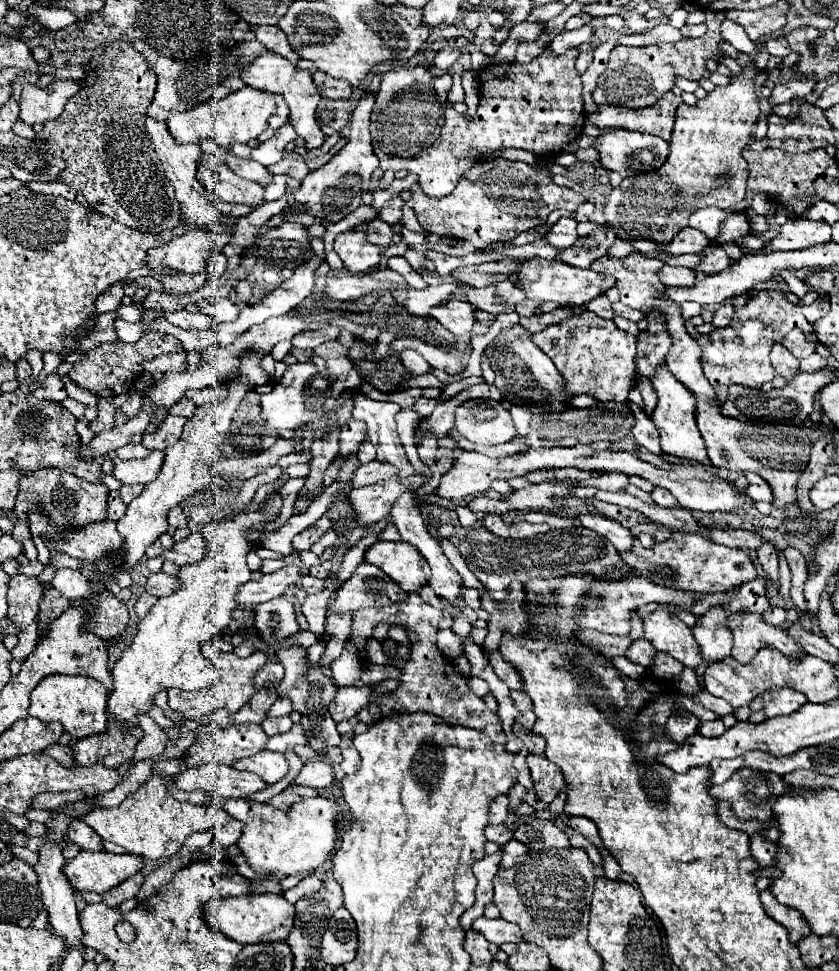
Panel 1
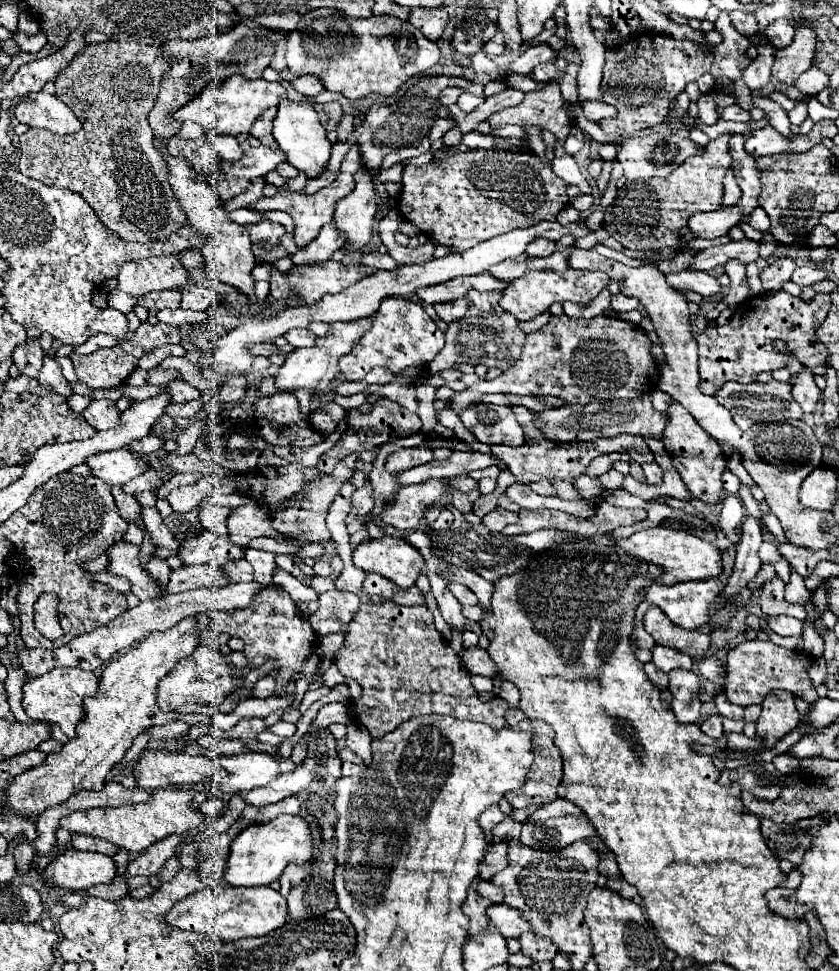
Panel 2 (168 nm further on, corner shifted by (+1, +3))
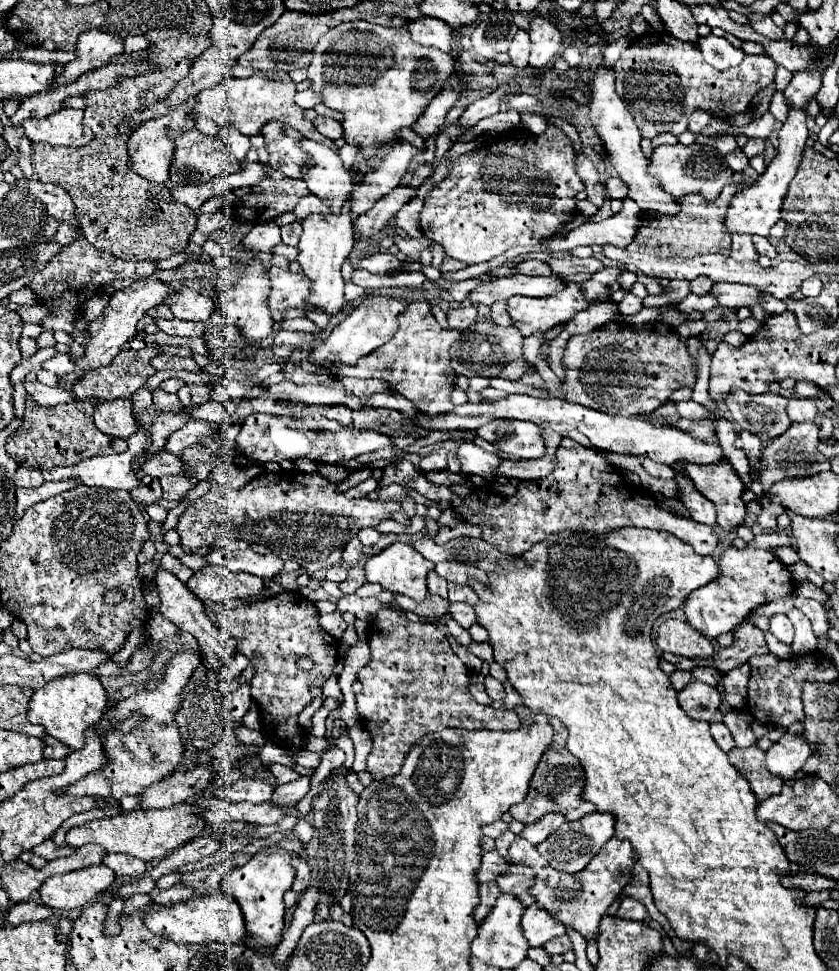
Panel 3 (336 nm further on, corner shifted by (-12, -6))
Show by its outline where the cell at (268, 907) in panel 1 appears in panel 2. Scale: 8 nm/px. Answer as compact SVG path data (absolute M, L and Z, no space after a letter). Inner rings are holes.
M256 886L256 888L204 888L178 904L168 912L168 924L192 930L208 936L216 936L224 942L234 942L240 938L250 936L264 936L276 928L282 928L288 920L288 906L286 898L280 892L272 890L270 886Z

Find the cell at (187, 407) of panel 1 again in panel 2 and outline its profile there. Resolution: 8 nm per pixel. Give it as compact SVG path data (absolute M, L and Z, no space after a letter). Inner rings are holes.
M182 380L170 384L170 394L172 394L172 402L176 402L176 404L200 398L200 392L194 386L190 386L188 382L182 382Z

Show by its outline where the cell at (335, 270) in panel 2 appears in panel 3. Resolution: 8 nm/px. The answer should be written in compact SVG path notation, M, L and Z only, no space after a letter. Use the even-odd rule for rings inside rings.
M271 267L269 281L271 281L271 293L267 305L271 311L307 309L307 279L301 273Z

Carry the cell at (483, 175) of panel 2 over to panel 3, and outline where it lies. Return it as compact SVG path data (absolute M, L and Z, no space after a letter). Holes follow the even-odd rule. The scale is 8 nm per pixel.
M547 121L547 131L533 135L521 127L501 133L471 153L459 155L449 165L449 175L427 195L421 211L421 231L429 241L443 245L447 257L469 265L489 261L511 247L531 247L551 237L567 219L575 217L575 195L585 185L575 167L577 151L561 127Z

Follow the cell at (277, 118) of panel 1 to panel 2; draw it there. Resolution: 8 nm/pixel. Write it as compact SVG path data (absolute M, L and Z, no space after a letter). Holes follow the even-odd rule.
M268 108L252 126L250 134L256 136L262 144L270 146L270 148L276 148L276 140L272 136L272 120L276 118L276 108Z

